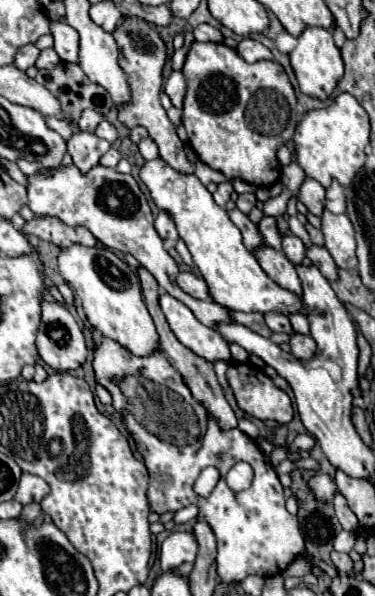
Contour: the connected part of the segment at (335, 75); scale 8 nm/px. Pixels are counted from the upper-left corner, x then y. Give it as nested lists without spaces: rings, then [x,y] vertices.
[[[306,28],[298,36],[298,46],[290,52],[290,62],[292,62],[300,90],[306,96],[312,96],[318,100],[330,98],[336,84],[340,82],[340,76],[344,76],[344,64],[342,64],[340,50],[336,48],[336,44],[332,40],[332,32],[328,32],[324,28]]]

